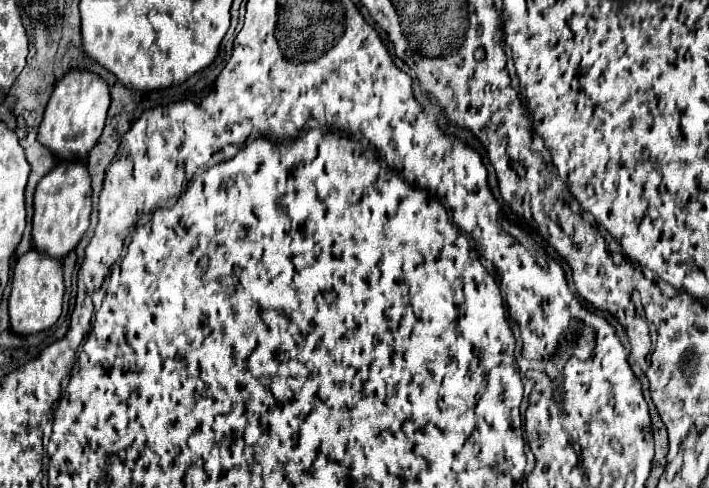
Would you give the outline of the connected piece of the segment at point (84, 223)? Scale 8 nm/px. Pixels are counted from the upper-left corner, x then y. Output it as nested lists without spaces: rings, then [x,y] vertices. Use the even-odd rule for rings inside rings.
[[[60,161],[44,181],[36,187],[34,193],[34,223],[32,223],[32,241],[36,251],[62,261],[70,251],[76,249],[82,235],[88,231],[92,213],[92,189],[90,177],[84,163]]]

